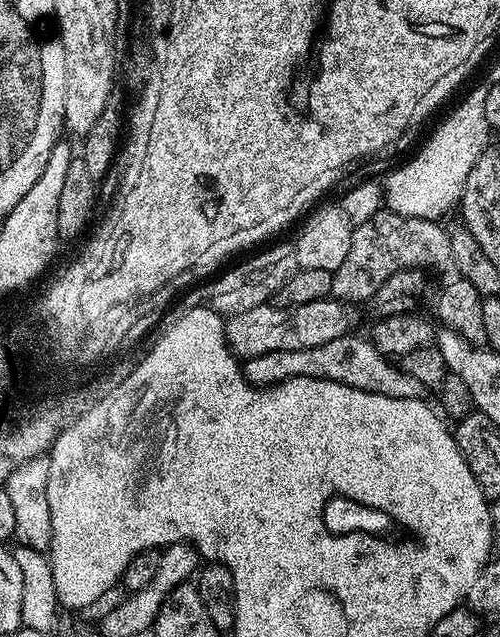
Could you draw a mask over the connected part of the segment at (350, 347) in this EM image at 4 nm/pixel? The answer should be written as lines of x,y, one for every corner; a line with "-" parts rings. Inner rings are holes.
346,335
331,339
319,347
307,347
303,351
271,351
267,355
250,357
244,362
243,372
254,385
278,385
292,377
322,377
347,387
387,395
391,399
418,399
426,392
423,383
415,379
400,364
394,363
386,354
377,350
372,340
365,341
358,335

